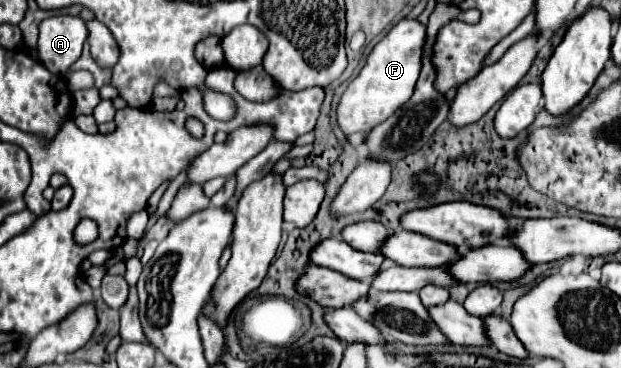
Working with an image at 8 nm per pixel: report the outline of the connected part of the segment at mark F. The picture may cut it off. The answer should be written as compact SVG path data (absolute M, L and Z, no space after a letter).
M403 18L387 32L387 36L381 42L373 46L365 66L361 68L357 78L351 80L337 106L337 124L345 136L351 136L355 132L367 134L377 124L385 122L401 104L405 104L411 98L421 70L423 42L425 26L421 26L417 20Z

